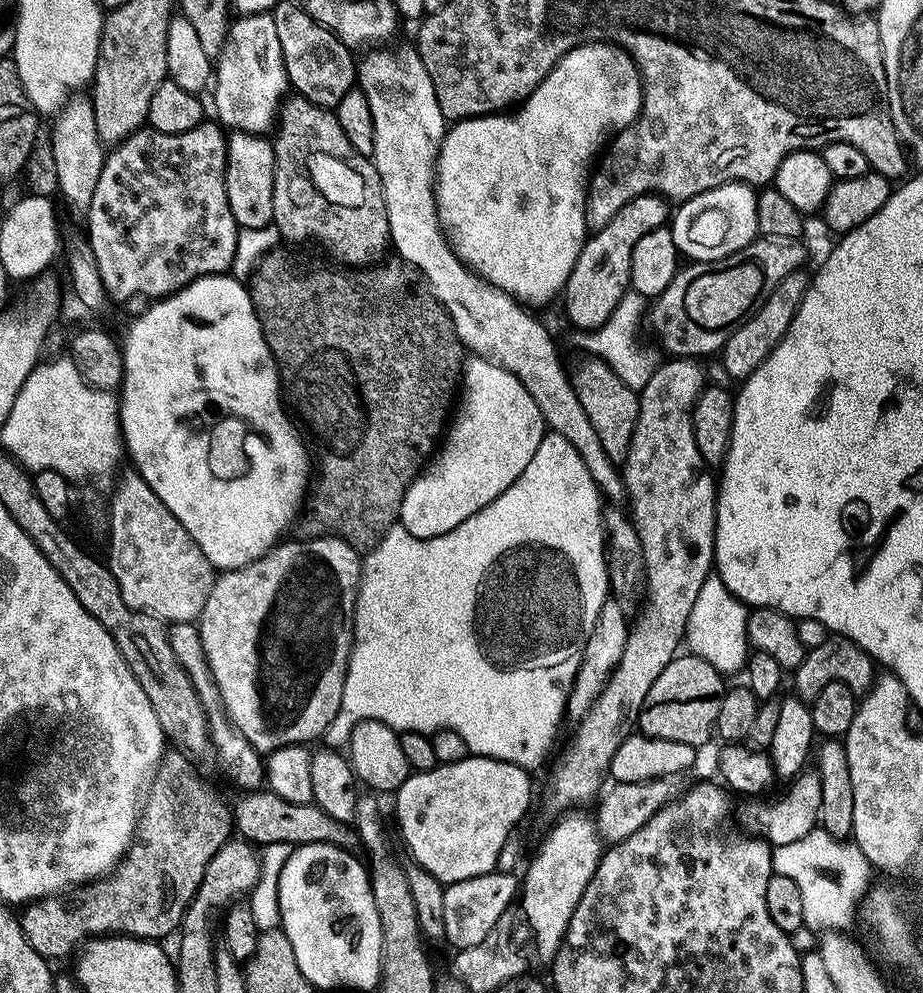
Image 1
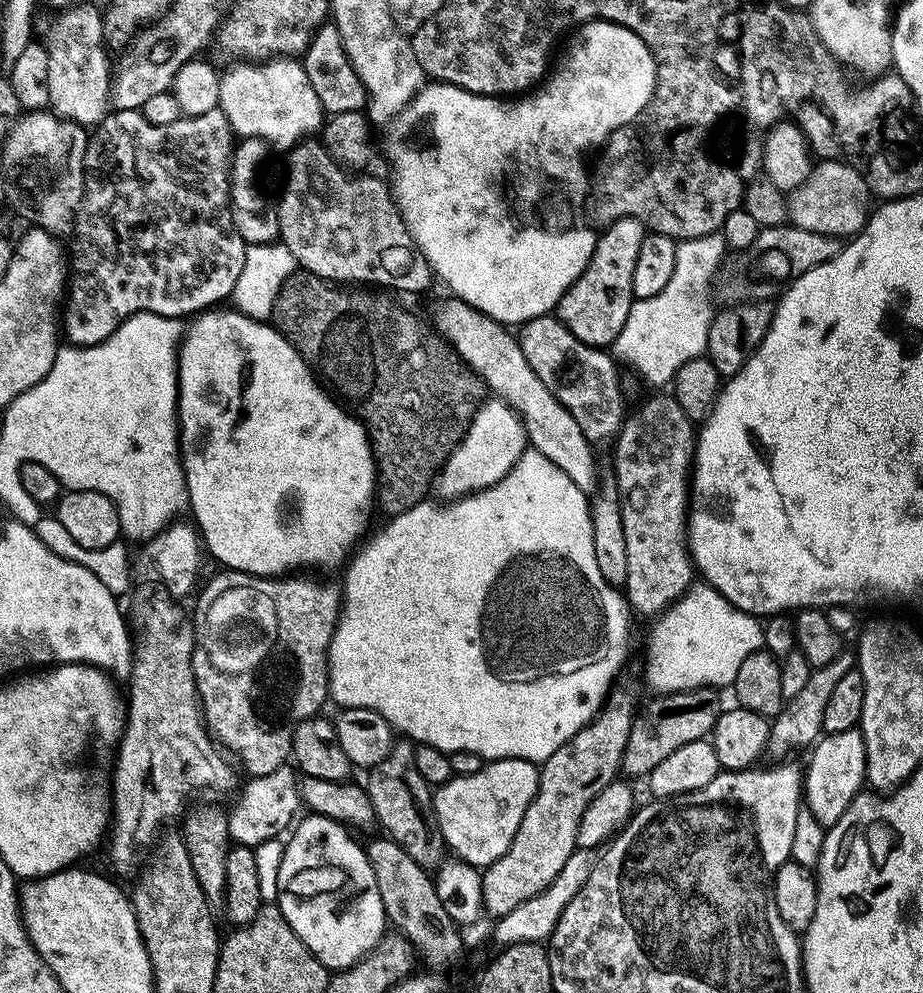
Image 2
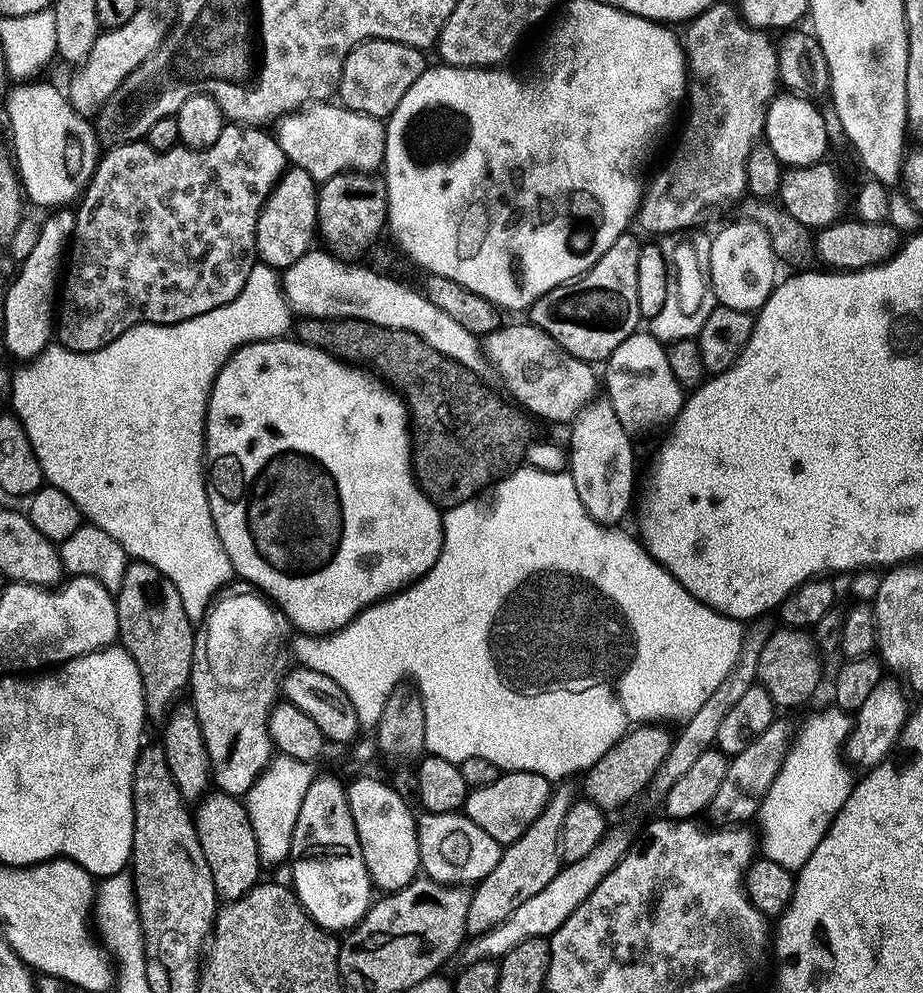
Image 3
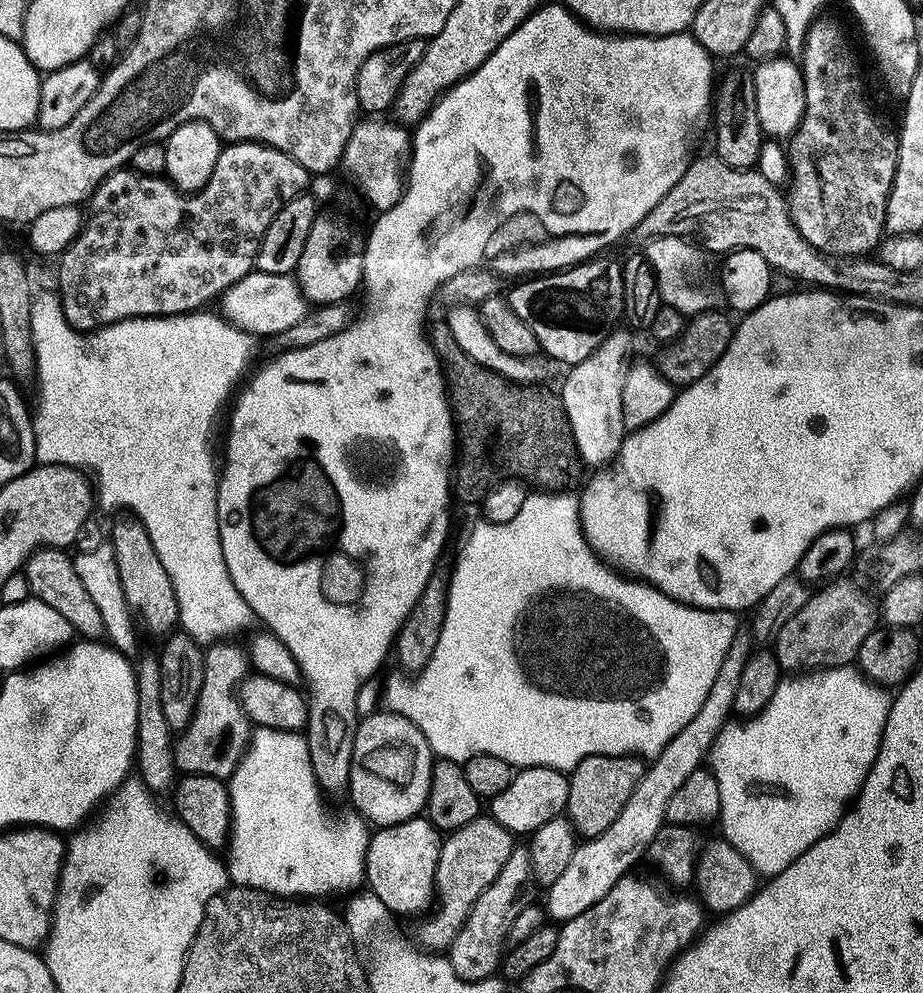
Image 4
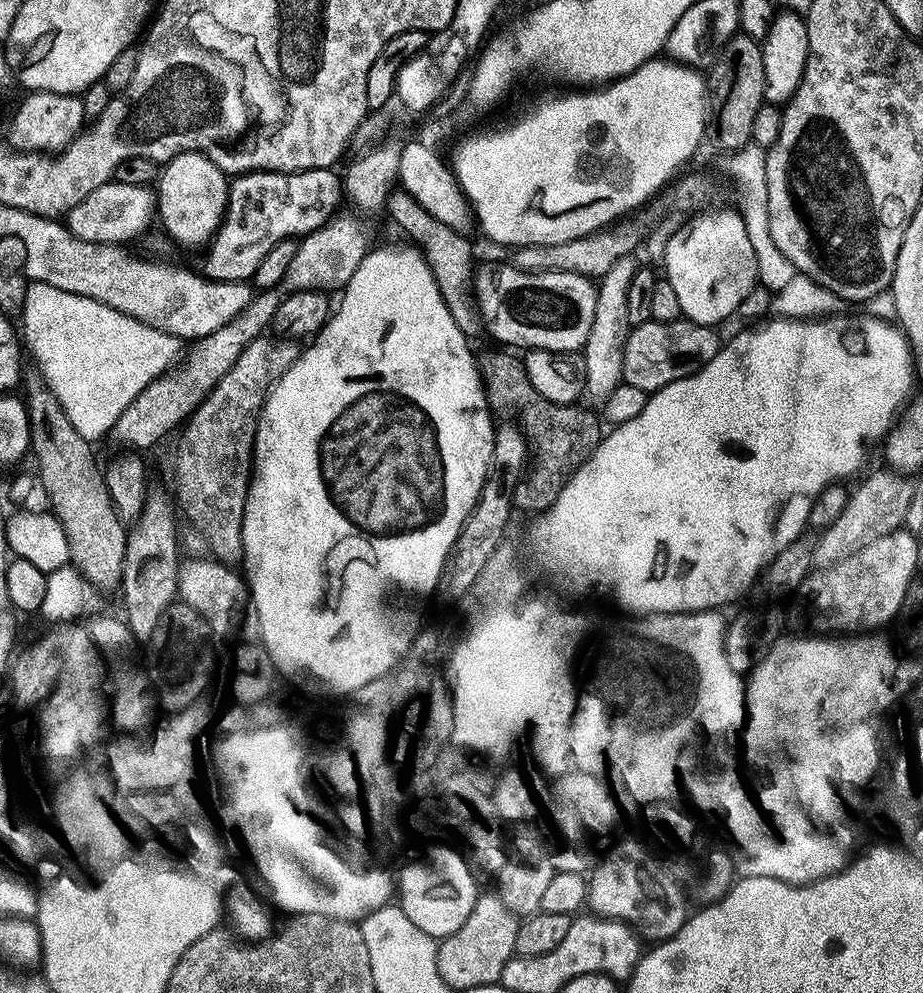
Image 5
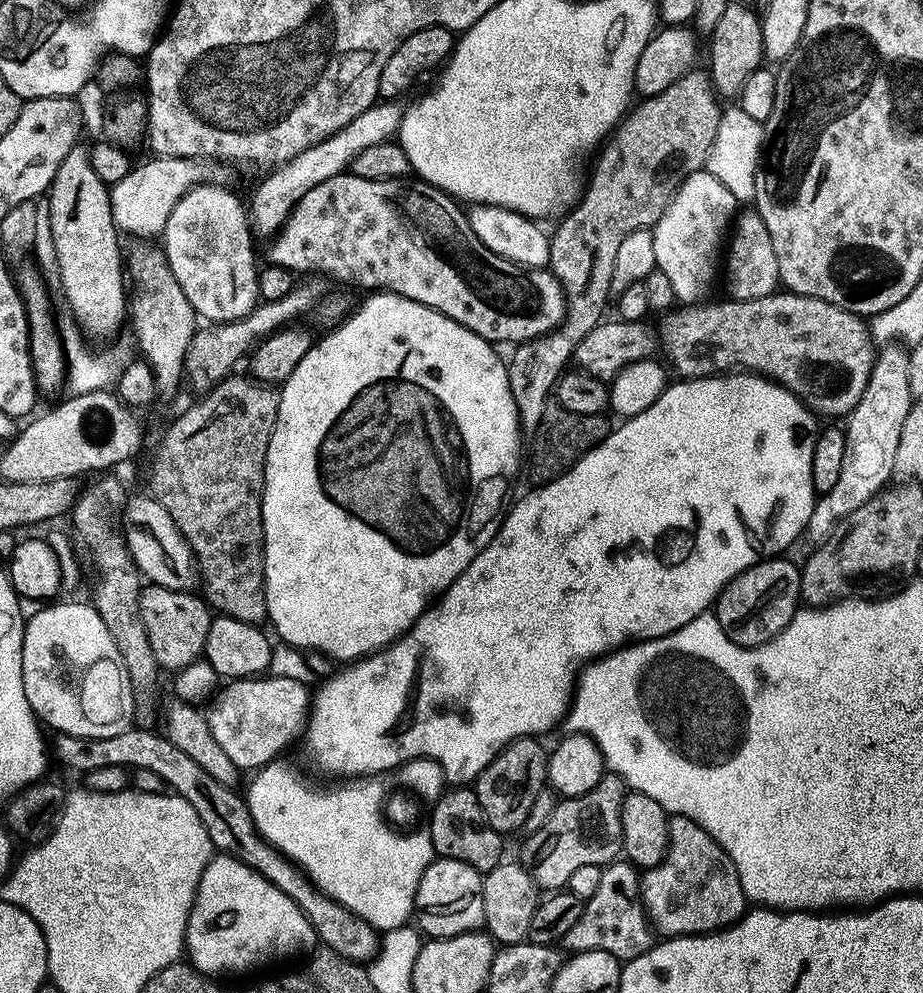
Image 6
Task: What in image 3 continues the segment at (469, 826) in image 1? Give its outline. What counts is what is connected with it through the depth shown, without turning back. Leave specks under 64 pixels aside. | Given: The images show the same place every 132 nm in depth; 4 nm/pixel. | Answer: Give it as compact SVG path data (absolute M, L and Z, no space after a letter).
M505 771L490 786L473 788L468 793L462 812L486 830L500 845L513 844L520 835L542 814L553 785L542 774Z

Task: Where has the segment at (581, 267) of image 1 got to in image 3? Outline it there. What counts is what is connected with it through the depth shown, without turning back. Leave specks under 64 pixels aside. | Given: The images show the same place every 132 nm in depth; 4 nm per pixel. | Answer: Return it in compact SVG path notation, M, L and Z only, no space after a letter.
M627 232L619 236L618 241L614 242L614 245L610 246L610 250L603 255L602 258L595 263L595 265L580 279L576 281L571 281L569 283L560 285L554 290L550 290L542 298L538 298L535 302L532 303L530 309L530 320L531 323L535 324L536 327L546 330L546 334L550 334L550 338L554 338L554 342L558 342L560 348L565 348L570 354L574 354L574 358L579 360L587 360L589 362L599 362L607 361L607 358L610 354L614 354L614 350L618 350L618 346L622 346L622 342L626 342L626 338L630 338L637 330L641 327L642 317L640 311L638 310L638 254L640 253L642 244L641 241L637 241L633 236L633 233Z

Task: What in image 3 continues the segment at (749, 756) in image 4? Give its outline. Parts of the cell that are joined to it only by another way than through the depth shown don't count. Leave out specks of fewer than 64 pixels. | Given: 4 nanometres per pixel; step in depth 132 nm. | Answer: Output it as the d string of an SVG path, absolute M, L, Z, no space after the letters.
M831 711L814 713L801 728L798 728L788 752L784 755L782 766L760 804L758 821L760 820L760 828L764 833L758 836L758 840L759 843L760 840L764 843L763 855L778 862L778 866L789 870L799 870L806 862L806 858L814 854L814 846L822 842L832 819L838 814L838 810L842 810L846 798L852 792L854 776L848 773L850 768L842 753L853 730L854 720L847 712Z

